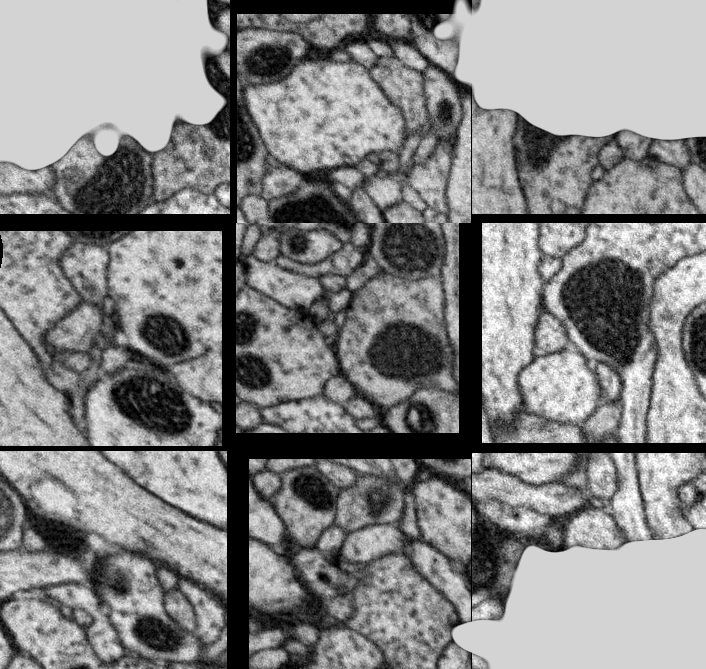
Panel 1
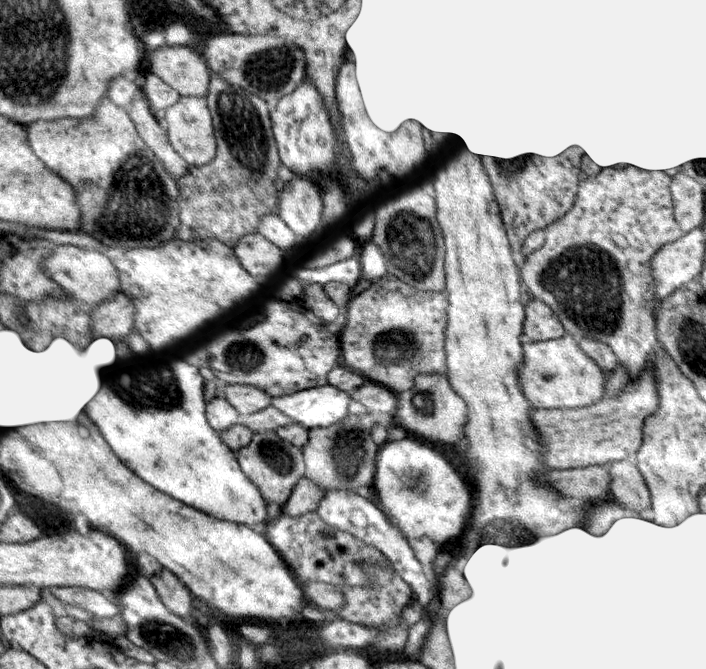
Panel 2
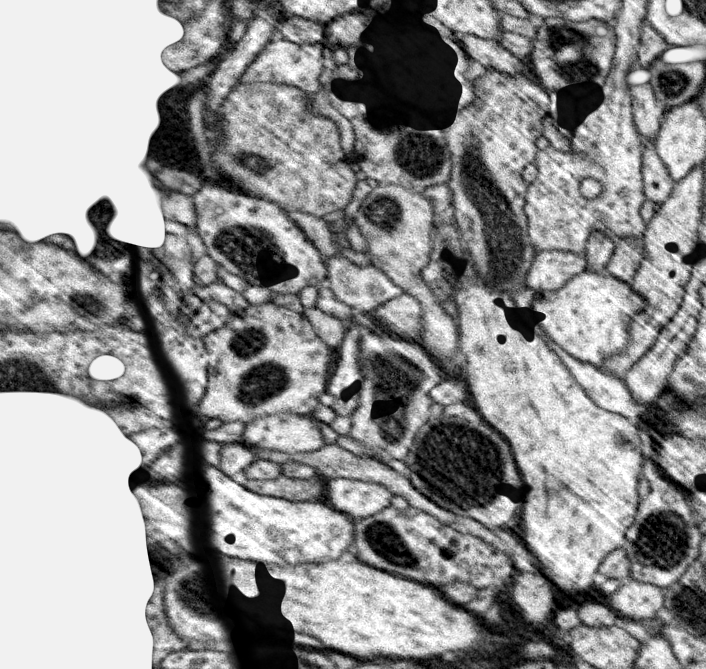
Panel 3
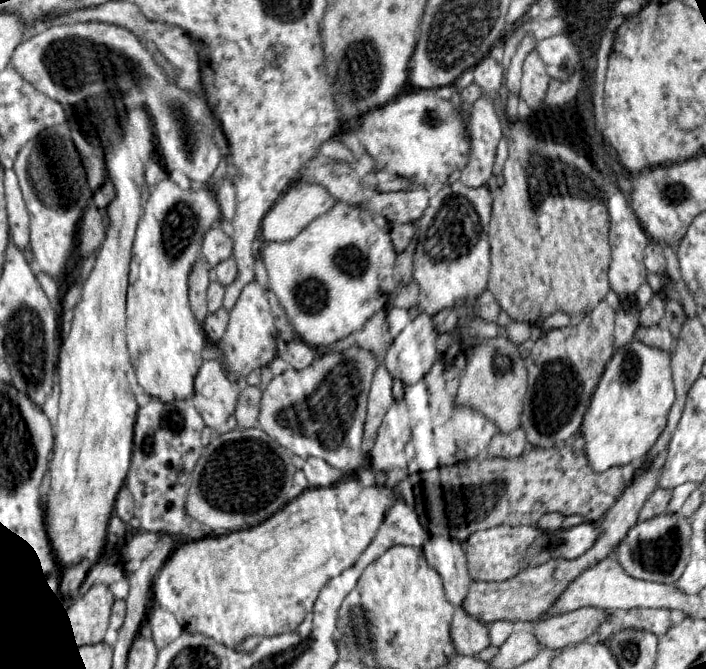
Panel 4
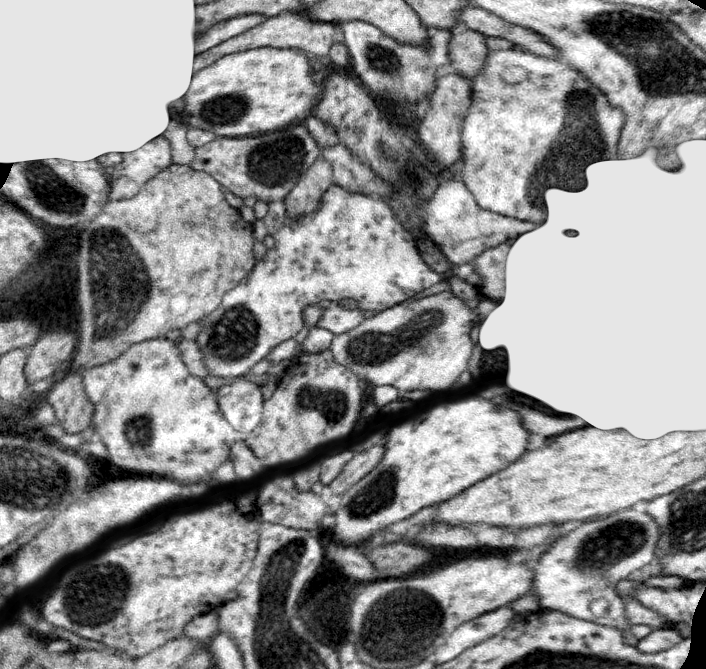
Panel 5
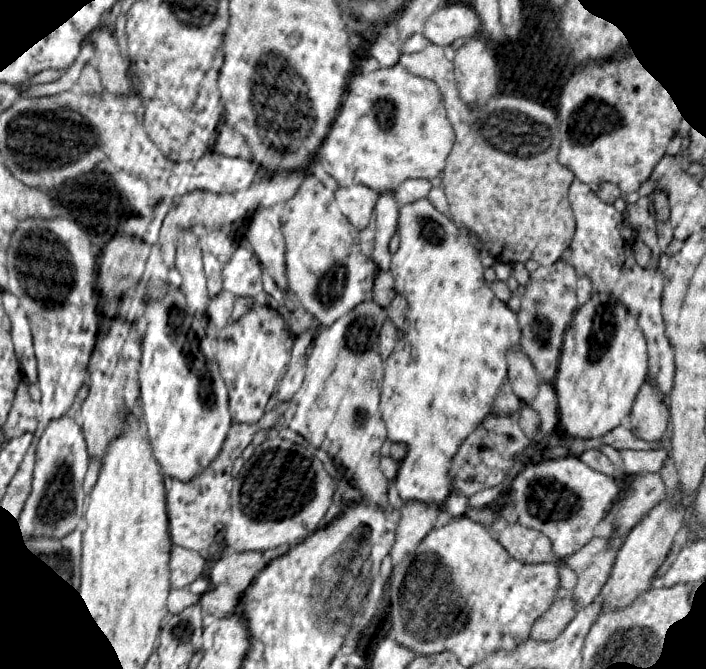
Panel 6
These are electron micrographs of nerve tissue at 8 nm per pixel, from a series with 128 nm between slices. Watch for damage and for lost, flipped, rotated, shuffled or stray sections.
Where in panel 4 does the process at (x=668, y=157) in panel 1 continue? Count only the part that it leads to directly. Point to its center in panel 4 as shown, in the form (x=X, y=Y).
(x=655, y=548)

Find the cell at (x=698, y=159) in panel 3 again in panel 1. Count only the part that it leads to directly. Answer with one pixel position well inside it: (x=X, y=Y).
(x=684, y=437)

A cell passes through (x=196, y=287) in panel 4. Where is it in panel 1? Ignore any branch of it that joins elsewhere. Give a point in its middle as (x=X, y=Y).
(x=308, y=502)

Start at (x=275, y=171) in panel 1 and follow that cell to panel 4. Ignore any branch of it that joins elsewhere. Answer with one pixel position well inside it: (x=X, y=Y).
(x=454, y=252)

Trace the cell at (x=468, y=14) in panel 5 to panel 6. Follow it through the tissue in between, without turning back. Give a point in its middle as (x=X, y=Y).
(x=562, y=611)

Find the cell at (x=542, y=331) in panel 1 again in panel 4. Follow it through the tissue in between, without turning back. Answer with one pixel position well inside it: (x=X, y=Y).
(x=447, y=559)

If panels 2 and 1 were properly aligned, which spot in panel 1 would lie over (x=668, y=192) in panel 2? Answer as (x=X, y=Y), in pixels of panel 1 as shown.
(x=685, y=191)

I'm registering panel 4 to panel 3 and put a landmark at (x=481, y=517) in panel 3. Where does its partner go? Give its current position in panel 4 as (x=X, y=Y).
(x=196, y=497)

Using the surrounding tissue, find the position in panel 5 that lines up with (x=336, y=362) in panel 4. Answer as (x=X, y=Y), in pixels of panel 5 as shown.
(x=374, y=361)

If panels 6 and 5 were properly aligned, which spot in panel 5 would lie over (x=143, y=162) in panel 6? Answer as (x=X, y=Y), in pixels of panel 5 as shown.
(x=270, y=571)

